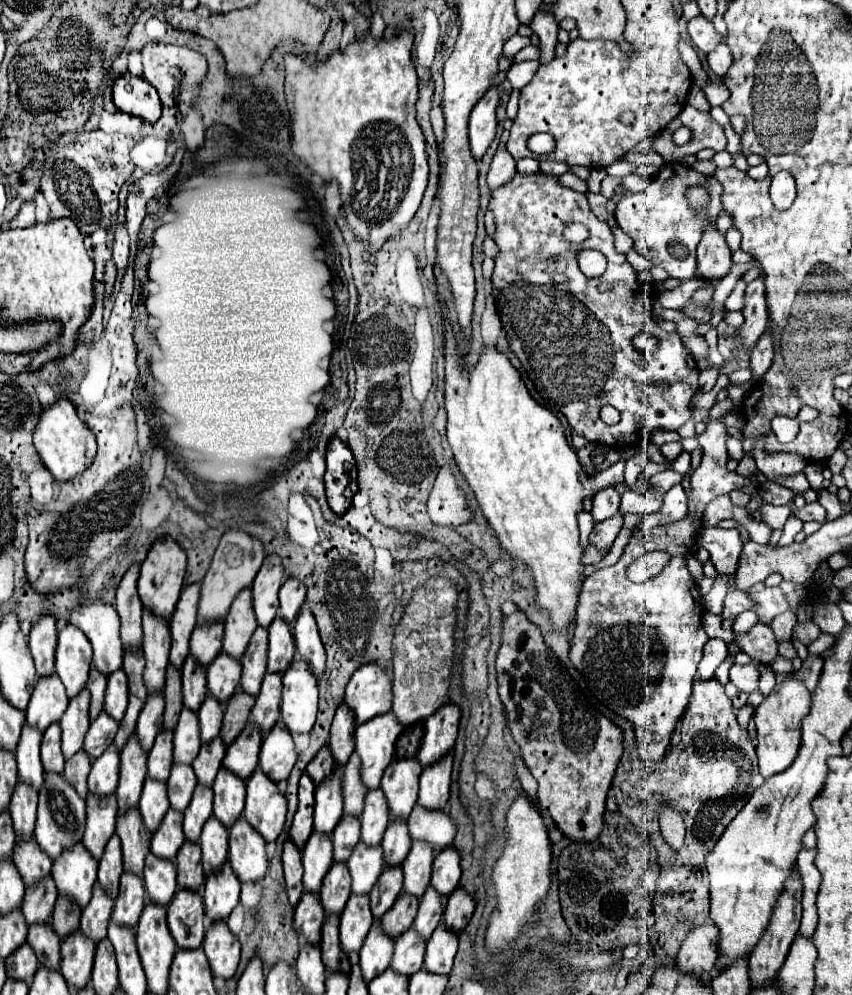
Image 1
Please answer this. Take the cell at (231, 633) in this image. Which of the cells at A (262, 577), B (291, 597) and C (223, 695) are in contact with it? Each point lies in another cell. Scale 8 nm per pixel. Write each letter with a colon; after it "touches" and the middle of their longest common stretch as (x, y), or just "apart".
A: touches (252, 607)
B: apart
C: touches (230, 656)

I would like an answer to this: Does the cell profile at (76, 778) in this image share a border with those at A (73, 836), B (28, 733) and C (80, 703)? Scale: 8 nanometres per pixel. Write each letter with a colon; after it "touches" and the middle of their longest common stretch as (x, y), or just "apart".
A: touches (73, 787)
B: apart
C: touches (73, 754)

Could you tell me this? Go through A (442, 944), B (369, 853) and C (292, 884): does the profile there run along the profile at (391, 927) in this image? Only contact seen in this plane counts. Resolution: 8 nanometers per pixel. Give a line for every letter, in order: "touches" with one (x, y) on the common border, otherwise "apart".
A: apart
B: apart
C: apart

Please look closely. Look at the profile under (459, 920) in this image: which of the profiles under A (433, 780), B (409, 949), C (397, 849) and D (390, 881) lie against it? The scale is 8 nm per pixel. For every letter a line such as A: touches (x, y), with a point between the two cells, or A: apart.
A: apart
B: apart
C: apart
D: apart

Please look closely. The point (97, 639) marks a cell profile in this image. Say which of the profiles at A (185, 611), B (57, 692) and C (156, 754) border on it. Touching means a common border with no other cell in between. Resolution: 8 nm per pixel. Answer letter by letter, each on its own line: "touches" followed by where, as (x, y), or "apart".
A: apart
B: apart
C: apart

